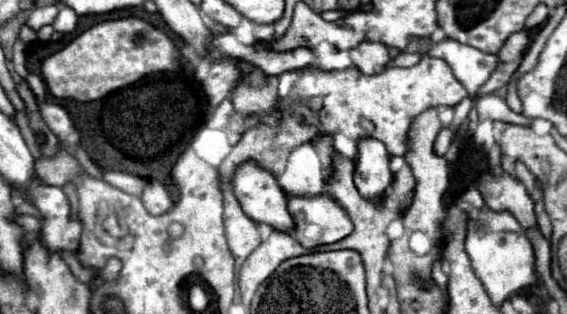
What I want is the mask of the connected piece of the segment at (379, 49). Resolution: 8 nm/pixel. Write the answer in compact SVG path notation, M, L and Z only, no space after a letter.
M362 42L354 50L350 50L350 58L362 74L378 74L390 64L390 54L384 44L376 42Z

